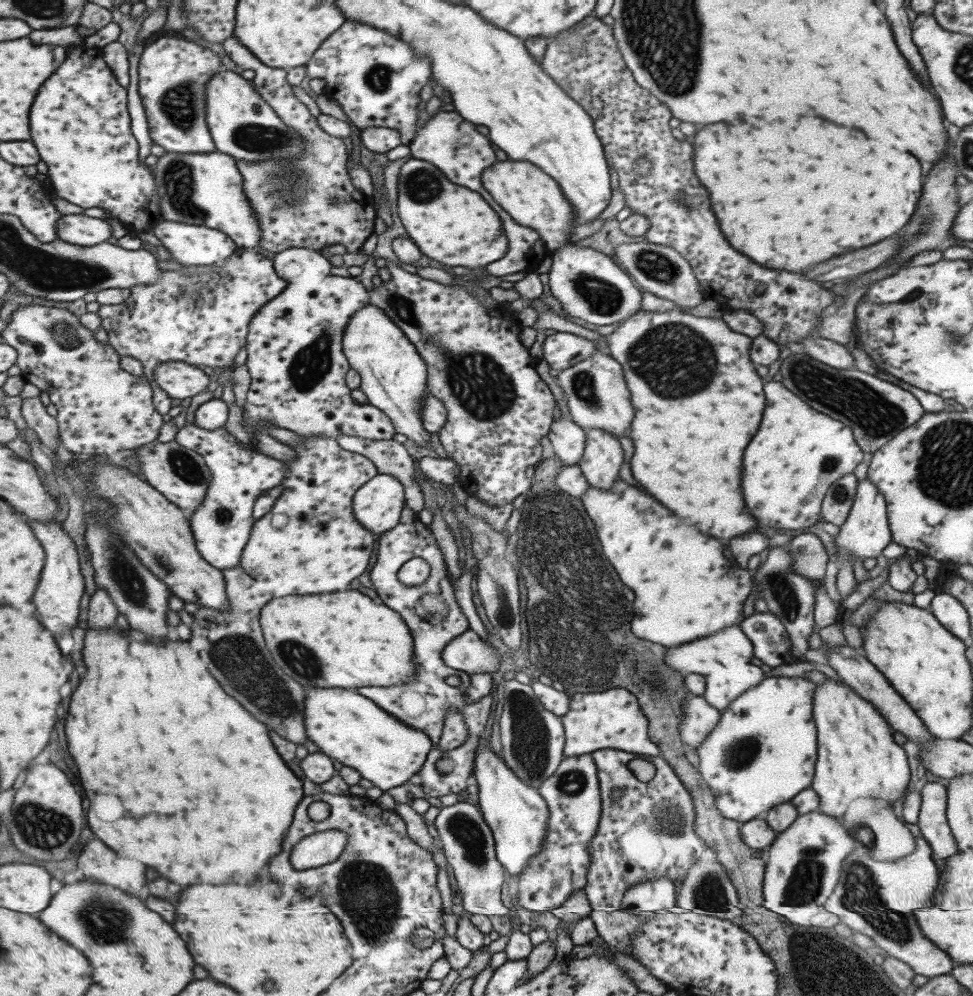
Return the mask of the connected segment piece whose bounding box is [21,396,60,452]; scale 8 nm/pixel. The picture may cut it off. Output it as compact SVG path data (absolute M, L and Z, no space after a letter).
M39 397L21 398L21 416L27 428L35 432L42 448L52 452L59 448L56 419L47 414Z

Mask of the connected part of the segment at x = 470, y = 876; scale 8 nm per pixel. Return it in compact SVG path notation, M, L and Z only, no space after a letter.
M458 801L451 806L440 807L433 820L433 826L439 833L443 853L447 864L451 867L464 911L471 915L509 917L510 911L502 906L499 899L504 869L495 859L492 834L478 806Z

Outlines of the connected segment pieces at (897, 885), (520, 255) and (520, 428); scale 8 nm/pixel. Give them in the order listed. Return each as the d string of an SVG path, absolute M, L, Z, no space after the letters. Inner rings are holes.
M923 837L914 838L916 840L915 849L908 851L908 856L898 859L896 862L875 862L869 858L865 848L855 848L850 856L842 863L840 880L835 889L824 903L823 909L839 918L838 923L848 926L851 931L860 932L869 936L878 948L884 950L885 954L895 957L904 962L913 973L931 979L935 976L949 974L951 970L951 958L937 950L935 944L931 944L917 925L917 920L913 918L913 910L917 908L929 908L933 890L937 886L938 871L933 863L929 844Z
M497 208L495 212L501 218L505 236L509 240L509 252L505 254L505 258L499 258L497 262L487 264L485 270L496 277L515 274L515 272L533 272L547 254L537 231L515 223L501 208Z
M390 260L385 261L384 267L387 268L390 273L390 278L387 281L383 281L380 286L373 287L369 293L369 302L373 304L375 308L379 308L385 313L385 316L389 320L393 321L393 324L397 325L397 328L401 329L401 332L409 339L409 342L416 348L417 354L421 357L421 361L426 363L428 369L427 376L427 389L429 394L434 398L437 398L446 409L446 424L441 428L441 431L437 433L439 436L439 443L441 443L443 449L446 452L447 458L455 461L459 466L459 472L457 472L457 482L461 484L467 494L473 494L478 497L484 504L488 506L502 506L507 502L512 502L516 497L522 493L526 493L529 490L532 478L534 475L535 466L543 458L542 447L539 441L543 437L547 437L551 424L553 421L553 408L555 408L556 402L549 391L549 388L534 370L534 362L529 354L529 351L521 345L519 341L519 334L521 334L522 326L517 323L512 317L507 316L507 320L502 317L489 317L487 315L487 306L485 302L481 302L475 296L472 296L466 289L463 289L463 285L459 284L460 280L457 280L455 284L443 285L433 280L428 280L419 277L416 273L411 274L406 272L400 267L397 267L395 263Z

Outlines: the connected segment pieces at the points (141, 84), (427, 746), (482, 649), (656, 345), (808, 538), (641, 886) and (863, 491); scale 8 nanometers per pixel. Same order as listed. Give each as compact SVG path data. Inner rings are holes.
M161 36L147 46L143 45L137 64L137 93L144 108L151 142L176 154L216 151L205 123L205 84L221 70L221 59L217 54L180 36Z
M307 687L302 706L307 740L314 742L318 751L330 759L334 758L342 765L357 769L361 778L369 780L373 786L376 785L384 792L391 787L401 786L403 782L407 782L411 776L417 774L432 747L429 736L423 731L401 723L400 720L379 708L379 705L373 704L371 700L351 690L341 690L341 688L313 688L311 690Z
M471 629L445 645L440 655L449 668L468 675L491 674L499 666L497 650L491 644L483 642Z
M673 308L667 312L640 309L601 341L603 350L621 364L631 405L637 410L627 433L635 448L629 460L633 478L655 496L665 512L681 518L687 526L697 526L703 536L715 538L721 544L721 554L729 538L757 530L739 492L743 448L755 434L763 412L761 380L749 361L752 338L733 332L722 318L694 316Z
M801 533L788 542L793 573L807 578L813 584L821 584L825 574L827 554L819 538L812 533Z
M663 878L635 884L624 892L619 910L633 915L669 911L676 906L675 890L674 884Z
M867 480L857 481L855 497L852 506L849 509L847 518L839 527L839 531L833 539L833 548L835 548L835 562L837 564L853 563L853 560L867 560L867 558L877 558L881 555L881 550L891 542L889 525L887 525L886 505L883 496L877 492L877 488Z

